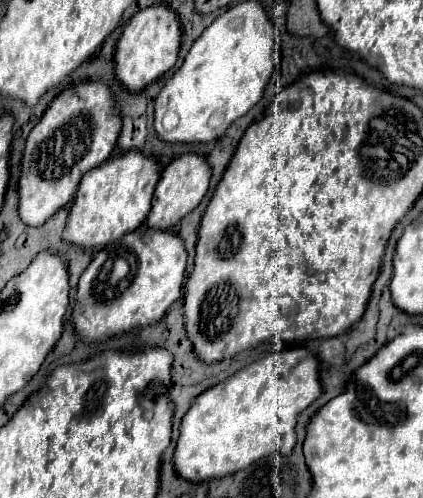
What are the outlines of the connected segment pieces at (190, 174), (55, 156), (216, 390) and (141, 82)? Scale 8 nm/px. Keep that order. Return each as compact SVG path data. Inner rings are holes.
M182 155L178 159L174 159L160 175L160 181L156 185L156 191L154 191L154 199L152 201L152 209L148 213L148 227L152 229L172 229L180 223L180 219L184 215L188 215L192 209L196 209L202 201L202 197L206 195L208 191L208 183L210 183L210 167L206 163L204 157L200 155Z
M84 81L78 83L76 87L66 89L60 93L44 111L42 119L38 125L30 131L26 139L26 149L22 155L22 171L20 171L20 181L18 181L18 211L20 219L26 225L38 227L44 225L58 209L62 209L76 193L76 187L82 179L82 175L98 165L102 165L114 151L116 139L120 135L120 111L114 105L110 89L100 83L100 81Z
M304 346L278 351L244 367L224 383L206 389L182 417L180 437L174 451L174 467L186 481L206 481L246 469L256 459L270 453L290 453L296 445L296 419L322 393L318 381L318 359Z
M164 3L152 5L148 9L138 11L130 23L126 25L114 53L114 73L118 81L130 91L140 93L146 85L154 83L166 71L170 71L178 59L180 49L180 23L178 15Z

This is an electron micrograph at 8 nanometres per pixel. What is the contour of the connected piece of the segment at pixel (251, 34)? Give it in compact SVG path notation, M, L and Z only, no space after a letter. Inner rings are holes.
M242 1L216 17L214 23L210 23L210 27L200 35L200 39L194 41L182 67L168 79L164 89L158 93L154 117L156 135L166 143L208 143L222 137L230 123L246 115L262 99L264 87L268 85L274 69L274 45L274 25L258 1ZM166 115L174 117L172 125L164 125Z

